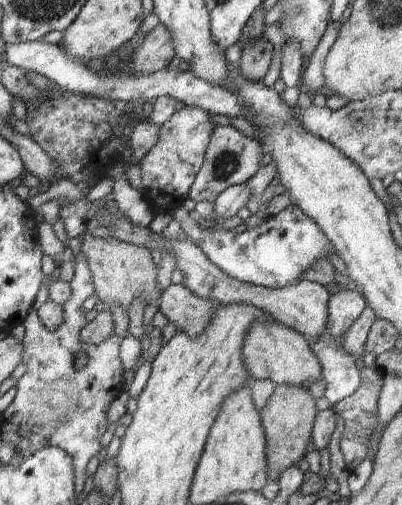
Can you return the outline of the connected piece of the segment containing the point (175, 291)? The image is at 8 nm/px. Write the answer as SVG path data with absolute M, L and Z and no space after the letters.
M169 284L160 295L160 311L177 331L196 338L209 327L216 305L213 300L197 297L185 284Z

